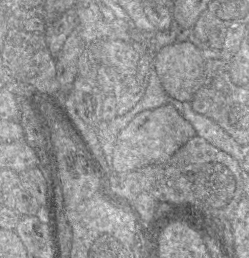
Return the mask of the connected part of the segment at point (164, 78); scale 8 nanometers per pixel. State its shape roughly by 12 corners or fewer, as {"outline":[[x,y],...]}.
{"outline":[[192,42],[152,57],[165,92],[191,102],[203,82],[205,58]]}

